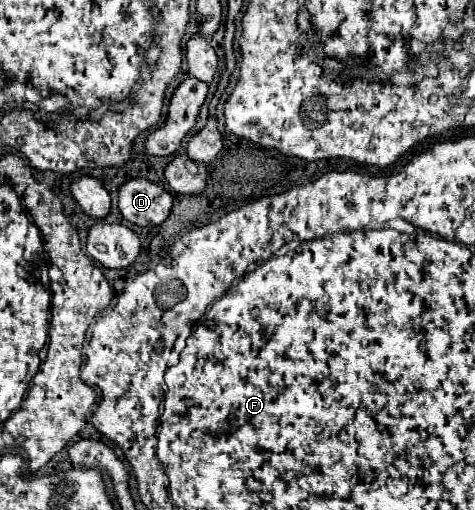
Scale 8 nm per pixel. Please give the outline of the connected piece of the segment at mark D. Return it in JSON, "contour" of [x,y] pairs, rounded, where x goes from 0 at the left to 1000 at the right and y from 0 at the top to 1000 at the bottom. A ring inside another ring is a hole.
{"contour":[[[286,347],[253,363],[248,406],[257,425],[282,441],[337,441],[358,422],[362,382],[349,378],[337,363]]]}

